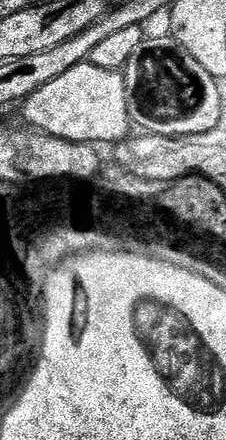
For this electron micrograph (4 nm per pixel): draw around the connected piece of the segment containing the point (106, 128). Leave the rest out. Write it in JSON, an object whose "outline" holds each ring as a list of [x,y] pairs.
{"outline":[[[86,60],[59,79],[46,83],[46,87],[34,91],[22,102],[24,117],[29,126],[67,141],[119,143],[129,136],[128,130],[128,82],[121,70],[106,70]]]}

